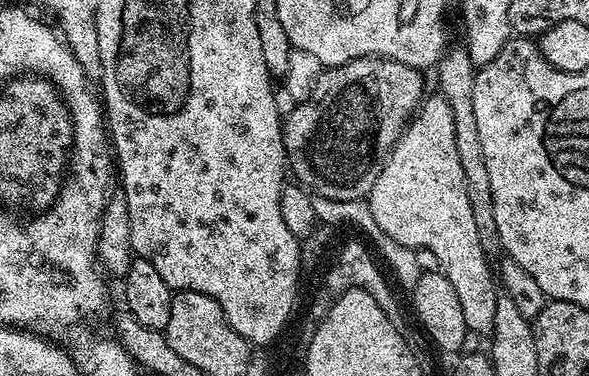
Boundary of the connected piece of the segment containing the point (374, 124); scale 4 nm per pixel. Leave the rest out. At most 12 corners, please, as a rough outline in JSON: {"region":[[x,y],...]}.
{"region":[[381,55],[327,67],[285,112],[287,156],[365,200],[423,98]]}

